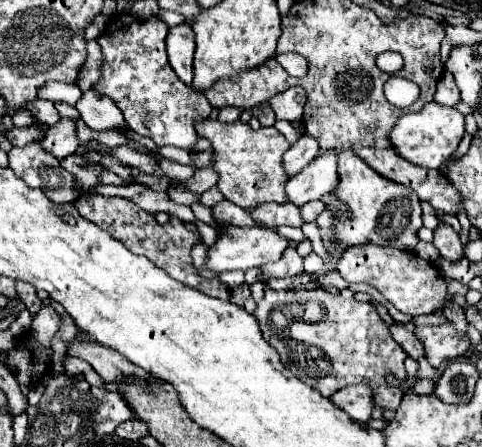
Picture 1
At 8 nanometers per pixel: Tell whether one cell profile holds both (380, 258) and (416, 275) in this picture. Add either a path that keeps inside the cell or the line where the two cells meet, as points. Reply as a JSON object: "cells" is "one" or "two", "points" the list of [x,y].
{"cells":"one","points":[[397,270]]}

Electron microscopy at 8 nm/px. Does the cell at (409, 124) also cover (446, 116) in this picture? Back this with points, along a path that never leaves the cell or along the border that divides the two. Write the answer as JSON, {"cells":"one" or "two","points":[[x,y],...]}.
{"cells":"one","points":[[429,122]]}

